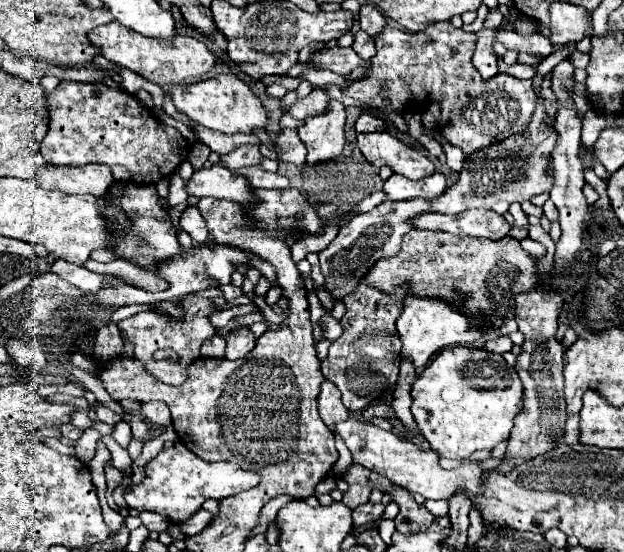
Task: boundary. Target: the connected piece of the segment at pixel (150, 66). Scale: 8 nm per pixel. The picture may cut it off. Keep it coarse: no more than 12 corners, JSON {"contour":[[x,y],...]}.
{"contour":[[118,25],[92,29],[102,57],[170,87],[214,67],[204,41],[150,39]]}

